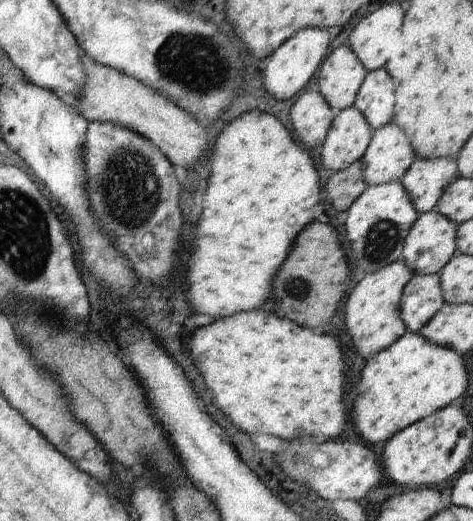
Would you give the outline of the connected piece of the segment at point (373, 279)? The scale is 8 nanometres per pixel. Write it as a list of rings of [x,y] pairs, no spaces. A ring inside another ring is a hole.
[[[398,260],[381,270],[366,274],[348,295],[344,309],[346,331],[356,353],[364,360],[368,360],[373,353],[388,349],[408,332],[401,318],[400,304],[404,286],[413,275],[407,265]]]

